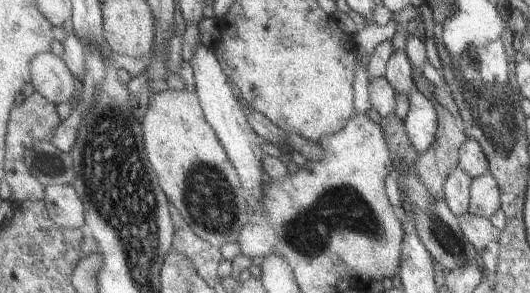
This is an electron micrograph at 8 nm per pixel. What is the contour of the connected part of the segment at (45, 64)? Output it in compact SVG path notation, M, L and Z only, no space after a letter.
M52 51L35 57L32 73L36 91L57 104L70 103L78 91L78 78L72 73L71 66Z

